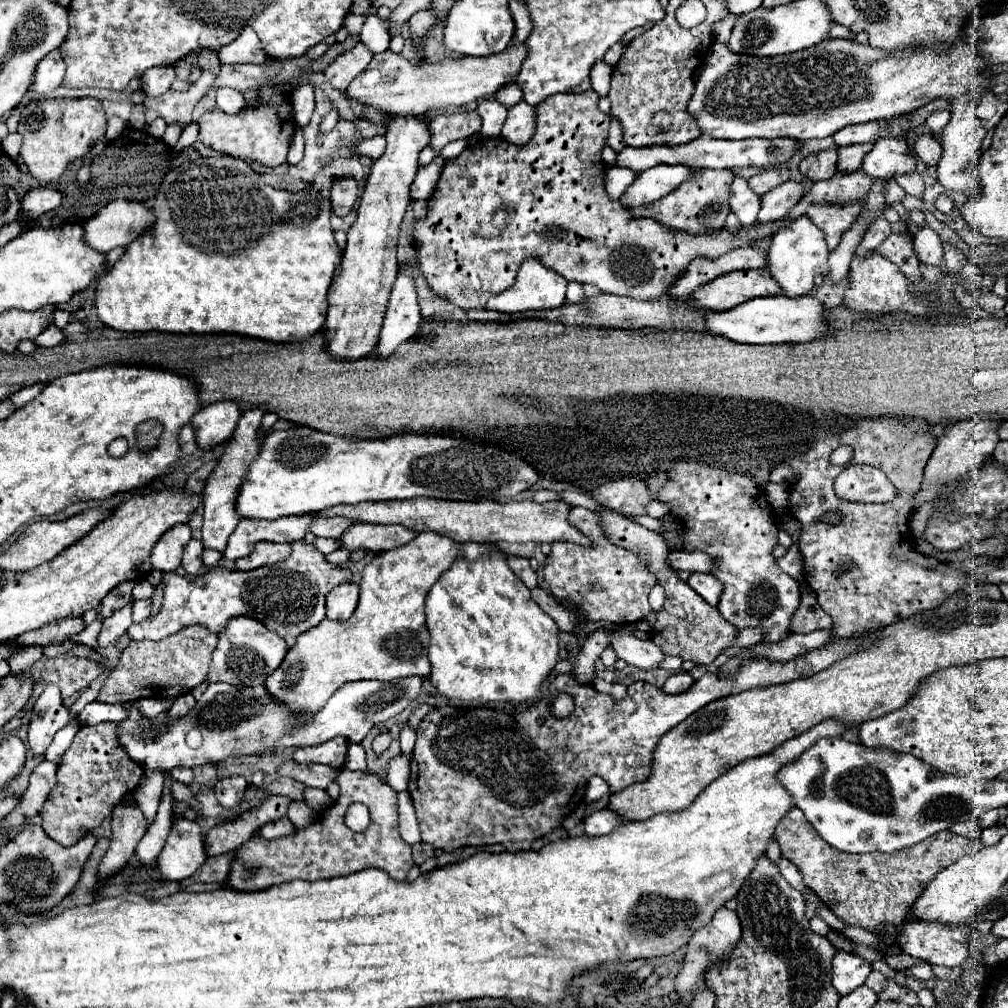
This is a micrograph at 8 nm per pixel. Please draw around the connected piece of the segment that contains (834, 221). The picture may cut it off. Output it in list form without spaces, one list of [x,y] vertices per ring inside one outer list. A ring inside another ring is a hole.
[[[853,203],[847,207],[837,207],[837,205],[811,205],[807,215],[809,219],[825,233],[825,241],[829,251],[837,249],[843,231],[847,231],[851,227],[851,223],[855,223],[855,219],[859,217],[861,205]]]

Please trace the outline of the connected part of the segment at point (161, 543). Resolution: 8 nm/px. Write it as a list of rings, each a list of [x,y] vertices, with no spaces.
[[[179,523],[167,531],[165,537],[161,537],[153,551],[151,551],[151,563],[155,569],[161,569],[163,573],[175,571],[181,565],[181,555],[185,545],[191,541],[191,527],[185,523]]]

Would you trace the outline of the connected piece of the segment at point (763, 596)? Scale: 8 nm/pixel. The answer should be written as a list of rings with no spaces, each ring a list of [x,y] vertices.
[[[673,463],[667,483],[655,493],[673,515],[683,519],[685,551],[703,551],[713,559],[713,575],[723,583],[717,603],[721,615],[739,631],[761,627],[767,631],[765,641],[781,641],[789,631],[789,619],[799,607],[799,583],[783,573],[773,557],[777,541],[777,525],[773,509],[763,489],[747,475],[715,469],[705,463]]]

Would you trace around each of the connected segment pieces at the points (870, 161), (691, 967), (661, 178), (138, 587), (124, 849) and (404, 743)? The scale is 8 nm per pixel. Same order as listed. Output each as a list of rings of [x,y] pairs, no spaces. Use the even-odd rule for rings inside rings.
[[[897,137],[879,139],[861,167],[871,177],[899,177],[917,171],[913,149]]]
[[[721,907],[717,909],[717,915],[713,915],[711,923],[697,929],[697,933],[691,935],[689,943],[687,943],[687,955],[685,955],[685,967],[679,971],[677,975],[677,981],[675,981],[675,987],[677,987],[677,993],[681,995],[681,1005],[689,1007],[691,1005],[691,997],[697,989],[703,989],[707,991],[705,987],[705,973],[707,969],[719,959],[723,957],[725,953],[729,953],[735,943],[739,941],[741,937],[741,925],[739,925],[739,917],[735,911],[727,909],[727,907]]]
[[[657,165],[649,171],[641,171],[633,185],[629,185],[629,191],[621,195],[621,205],[625,209],[633,209],[639,205],[649,205],[655,199],[665,197],[669,191],[679,187],[689,175],[691,167],[673,167],[673,165]]]
[[[139,579],[135,581],[135,587],[133,587],[133,599],[147,599],[153,595],[153,587],[147,579]]]
[[[127,793],[111,813],[111,845],[99,865],[99,877],[107,879],[127,865],[135,853],[135,845],[147,831],[147,819],[139,809],[133,793]]]
[[[403,725],[403,729],[401,729],[401,733],[399,733],[399,741],[401,741],[401,753],[403,755],[407,755],[407,757],[411,757],[411,753],[413,753],[413,745],[415,745],[415,731],[409,727],[409,725]]]

